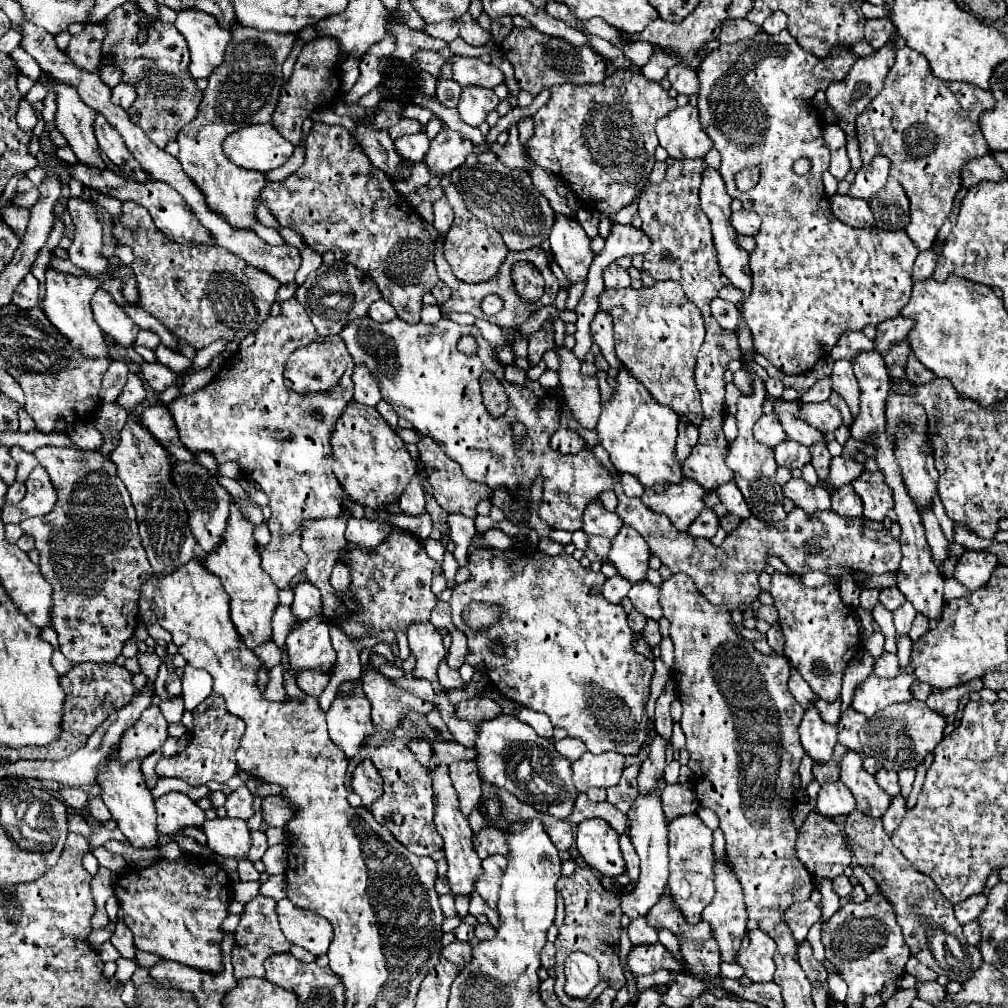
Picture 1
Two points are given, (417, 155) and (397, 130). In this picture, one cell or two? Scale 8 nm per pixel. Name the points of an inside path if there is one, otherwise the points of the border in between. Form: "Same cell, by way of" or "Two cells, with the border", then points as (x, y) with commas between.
Two cells, with the border (393, 140), (397, 139), (398, 137), (403, 137), (406, 135), (418, 134), (420, 133), (420, 131), (424, 130)

